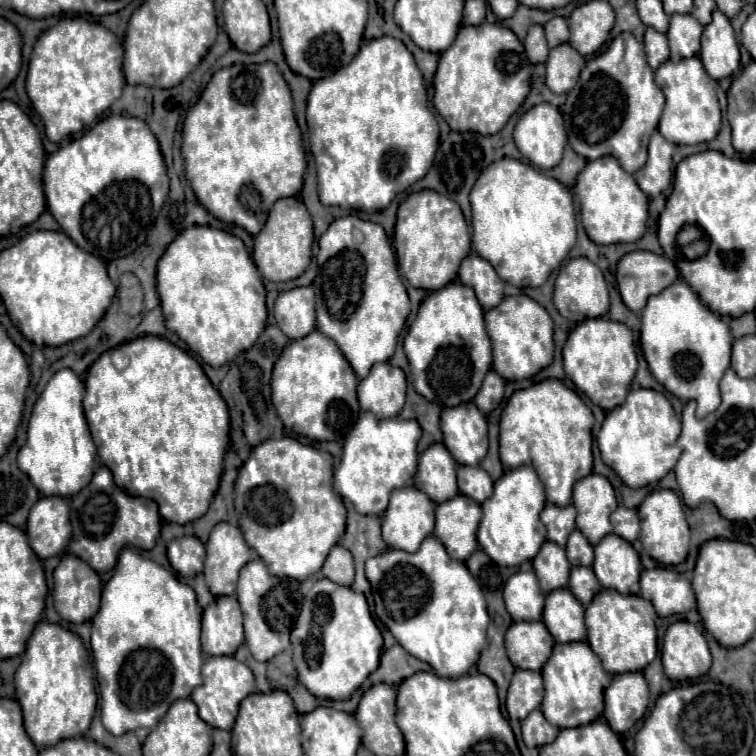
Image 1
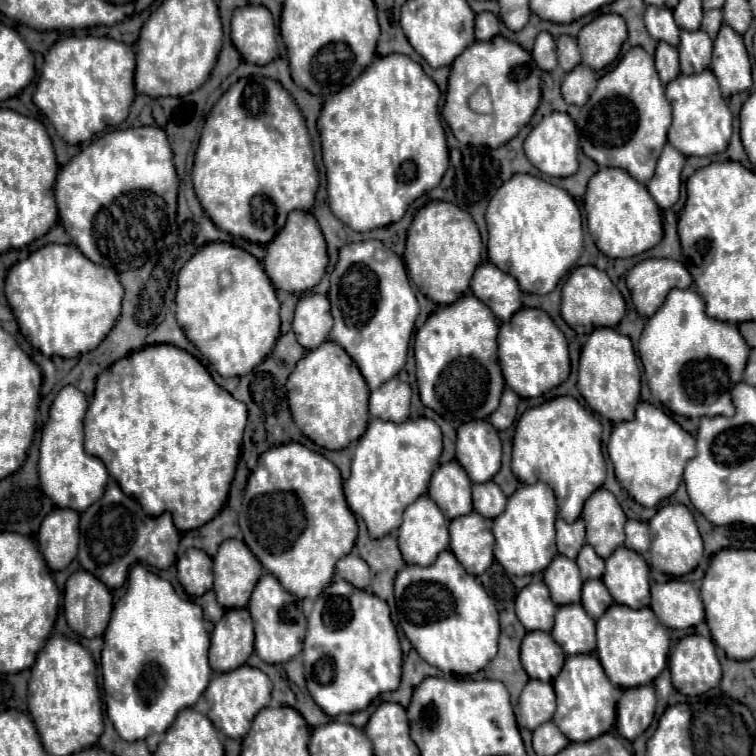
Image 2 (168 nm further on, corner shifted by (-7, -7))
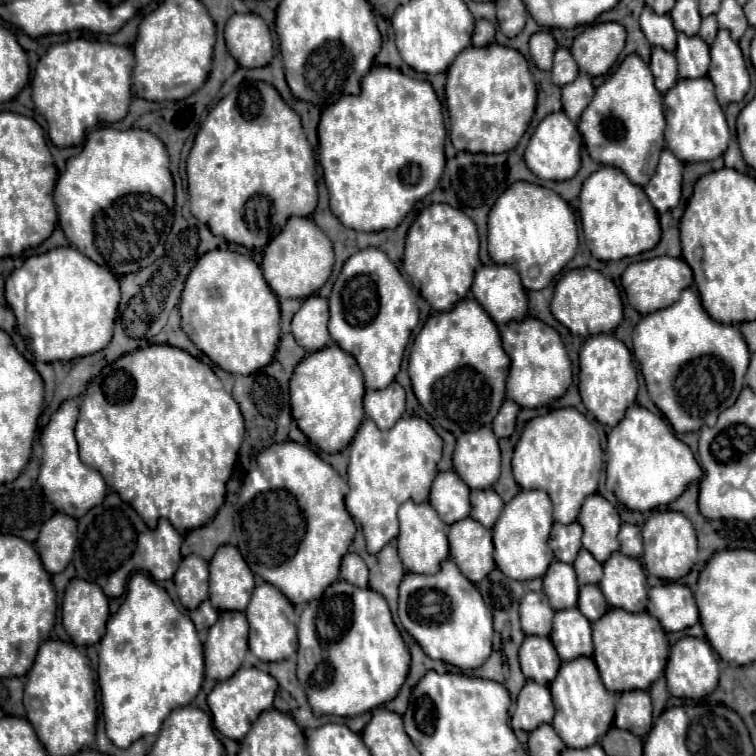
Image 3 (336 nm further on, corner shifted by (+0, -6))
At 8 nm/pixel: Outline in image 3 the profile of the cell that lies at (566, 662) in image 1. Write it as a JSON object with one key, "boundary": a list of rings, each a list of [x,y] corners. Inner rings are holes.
{"boundary":[[[578,657],[572,661],[562,663],[556,679],[550,683],[552,701],[556,707],[556,715],[552,721],[552,727],[556,727],[556,733],[568,747],[590,747],[592,743],[598,743],[604,733],[610,729],[614,719],[614,705],[616,695],[610,693],[602,683],[600,675],[596,671],[596,663],[592,657]]]}

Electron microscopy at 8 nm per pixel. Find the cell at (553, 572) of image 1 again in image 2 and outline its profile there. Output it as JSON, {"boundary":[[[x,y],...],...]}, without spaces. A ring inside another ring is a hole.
{"boundary":[[[555,556],[543,572],[543,582],[547,584],[557,606],[579,602],[583,580],[579,576],[575,560],[567,560],[567,556]]]}

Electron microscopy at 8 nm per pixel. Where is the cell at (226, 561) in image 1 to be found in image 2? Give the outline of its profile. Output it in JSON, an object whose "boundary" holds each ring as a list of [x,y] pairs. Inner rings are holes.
{"boundary":[[[225,540],[213,558],[215,596],[225,608],[245,608],[263,568],[241,540]]]}

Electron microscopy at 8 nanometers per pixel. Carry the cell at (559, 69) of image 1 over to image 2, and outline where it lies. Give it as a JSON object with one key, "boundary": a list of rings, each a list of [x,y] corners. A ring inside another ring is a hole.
{"boundary":[[[581,64],[565,74],[565,80],[561,84],[561,94],[567,104],[575,104],[581,108],[589,100],[589,94],[595,90],[595,84],[597,84],[595,72]]]}

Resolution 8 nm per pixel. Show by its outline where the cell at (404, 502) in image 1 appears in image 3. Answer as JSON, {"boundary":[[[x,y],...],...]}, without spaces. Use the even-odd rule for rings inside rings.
{"boundary":[[[406,501],[398,511],[398,521],[400,521],[400,533],[396,537],[398,555],[406,571],[426,573],[426,575],[436,571],[436,567],[440,567],[444,559],[448,559],[448,539],[446,539],[448,525],[442,523],[442,519],[436,515],[436,511],[432,511],[432,505],[428,501],[424,503]]]}

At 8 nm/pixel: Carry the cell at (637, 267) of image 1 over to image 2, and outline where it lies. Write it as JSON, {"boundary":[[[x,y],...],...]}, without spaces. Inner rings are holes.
{"boundary":[[[647,258],[627,274],[627,288],[641,316],[653,316],[673,288],[691,288],[689,270],[673,258]]]}

